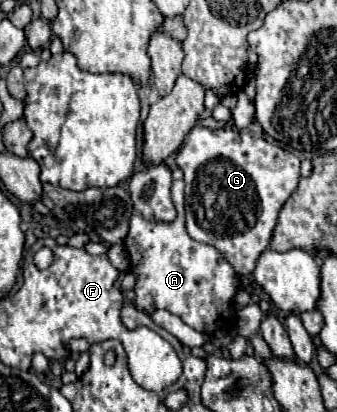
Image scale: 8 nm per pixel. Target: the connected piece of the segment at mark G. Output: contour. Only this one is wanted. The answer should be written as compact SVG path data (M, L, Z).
M194 125L186 135L180 151L176 153L176 165L184 171L186 181L186 231L192 239L216 247L224 259L240 275L250 275L256 267L256 259L268 249L278 213L286 199L294 193L300 179L300 159L266 141L264 137L252 137L246 129L208 129Z

